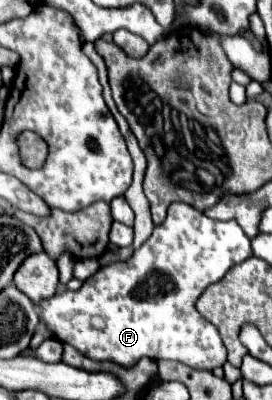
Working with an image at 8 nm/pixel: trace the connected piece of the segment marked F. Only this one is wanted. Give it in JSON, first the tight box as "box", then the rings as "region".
{"box":[40,202,250,370],"region":[[[174,202],[170,204],[166,220],[154,228],[152,236],[132,254],[132,258],[128,258],[128,262],[104,266],[84,280],[80,290],[64,290],[54,294],[52,300],[44,300],[44,304],[40,304],[42,320],[50,336],[64,344],[72,344],[84,356],[96,362],[108,360],[124,368],[132,368],[140,358],[148,356],[152,360],[176,360],[190,368],[212,370],[216,366],[224,366],[226,348],[218,330],[198,314],[196,300],[206,286],[218,282],[232,266],[244,262],[250,256],[250,240],[236,220],[210,220],[192,206]]]}

